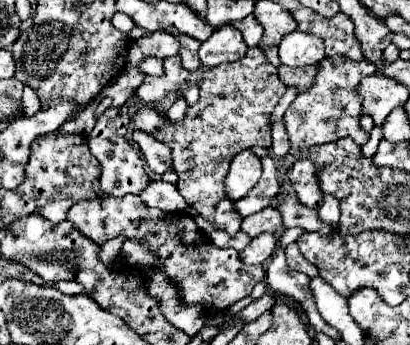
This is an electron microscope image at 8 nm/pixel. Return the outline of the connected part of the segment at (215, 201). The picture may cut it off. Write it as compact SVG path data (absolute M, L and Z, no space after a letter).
M250 48L242 60L206 70L200 82L198 104L186 110L182 122L172 122L162 132L154 134L154 138L172 148L178 192L216 230L228 232L230 236L240 232L242 218L234 212L232 200L226 200L224 194L226 168L238 152L250 146L270 146L268 116L284 92L286 86L278 80L276 68L266 60L264 52L260 48Z

